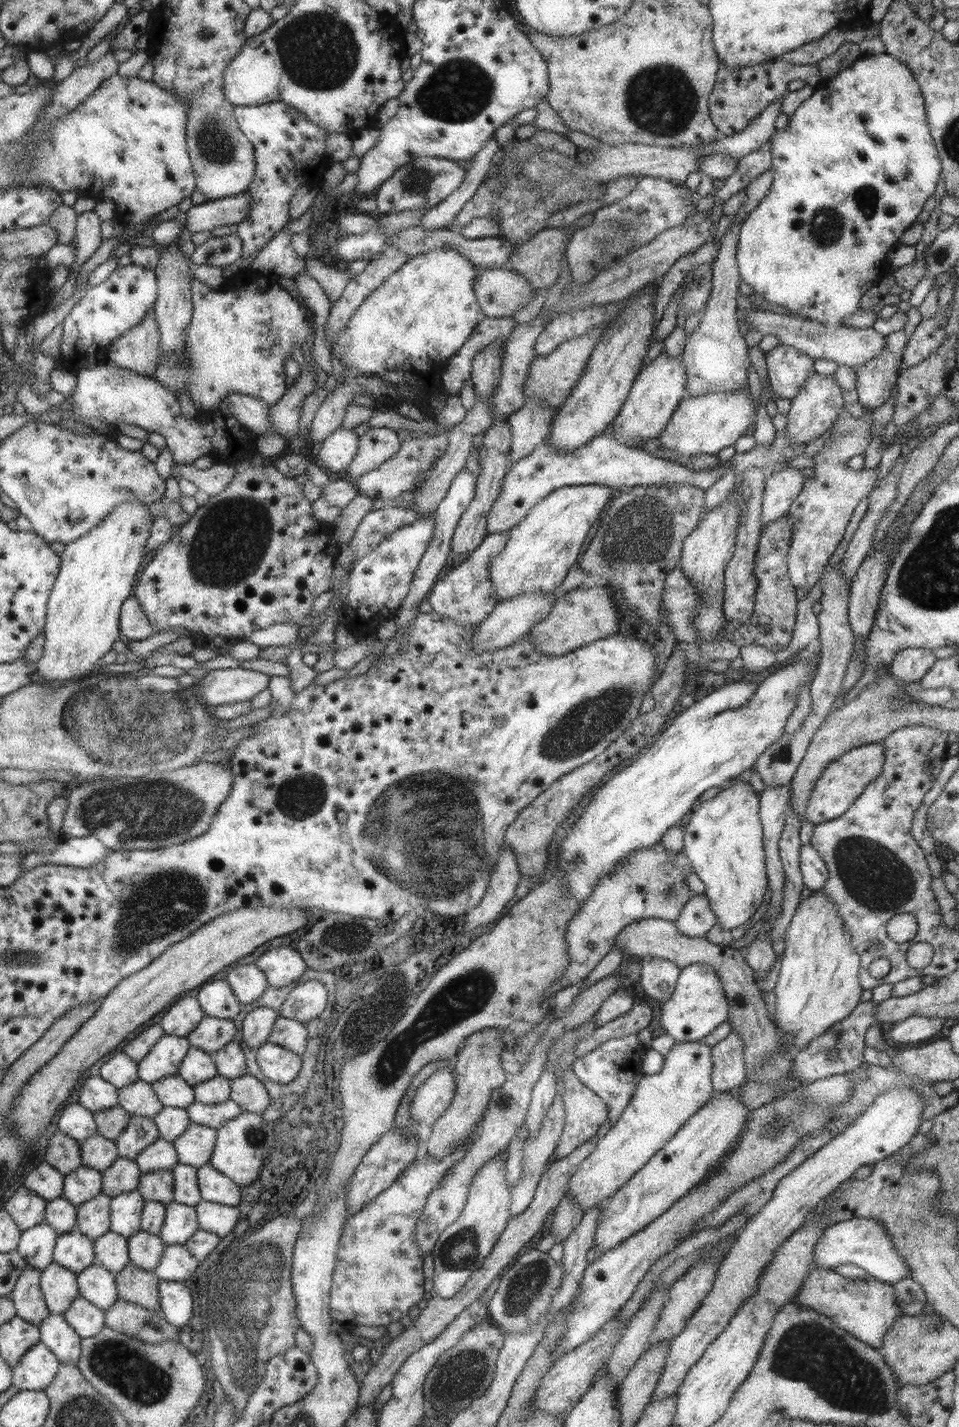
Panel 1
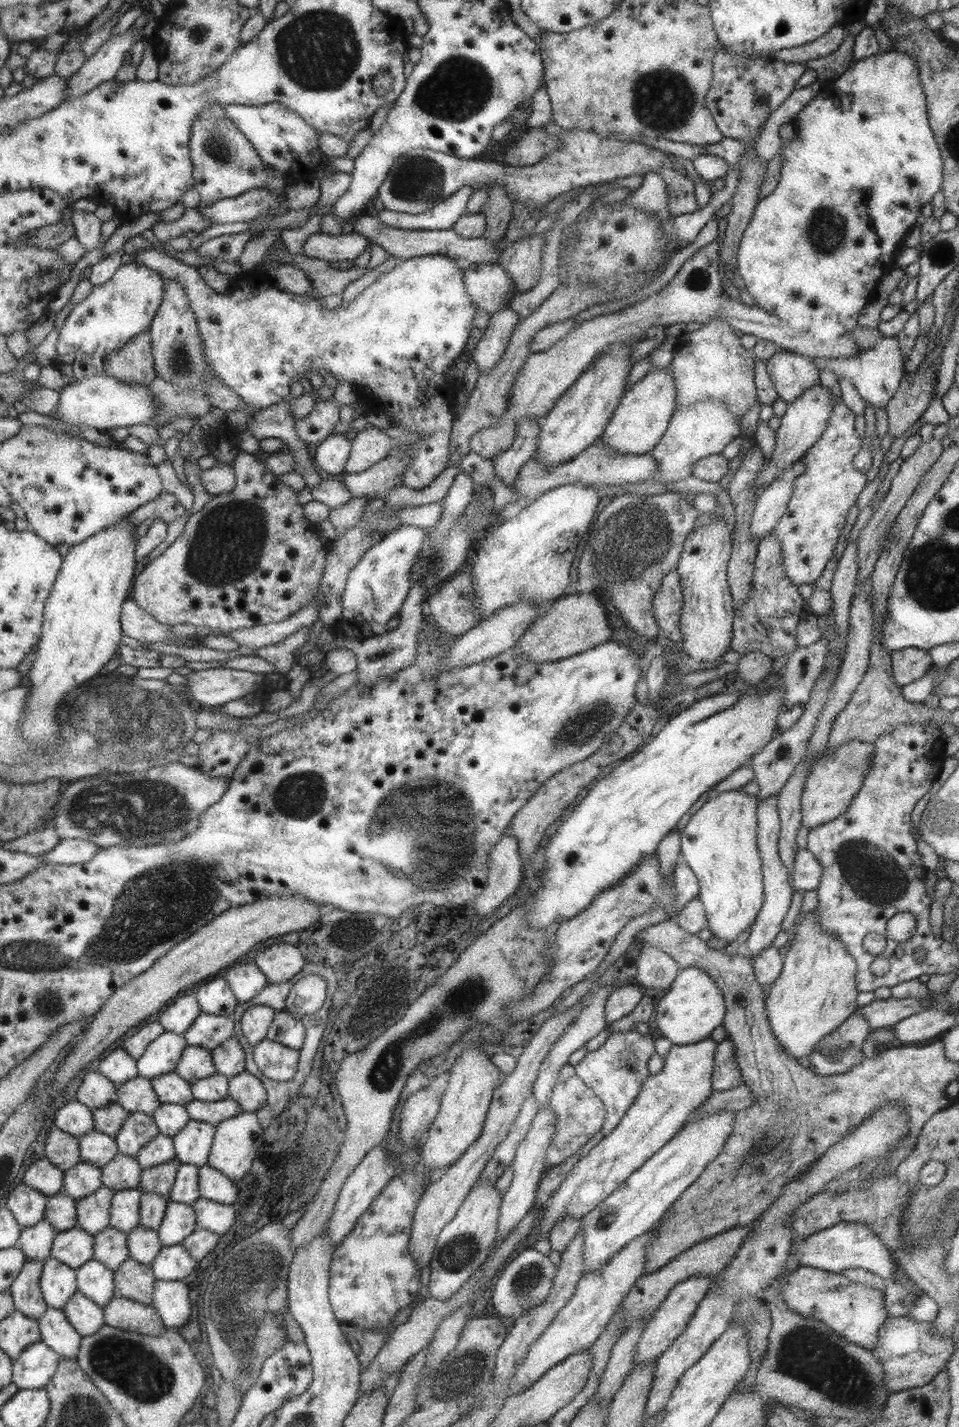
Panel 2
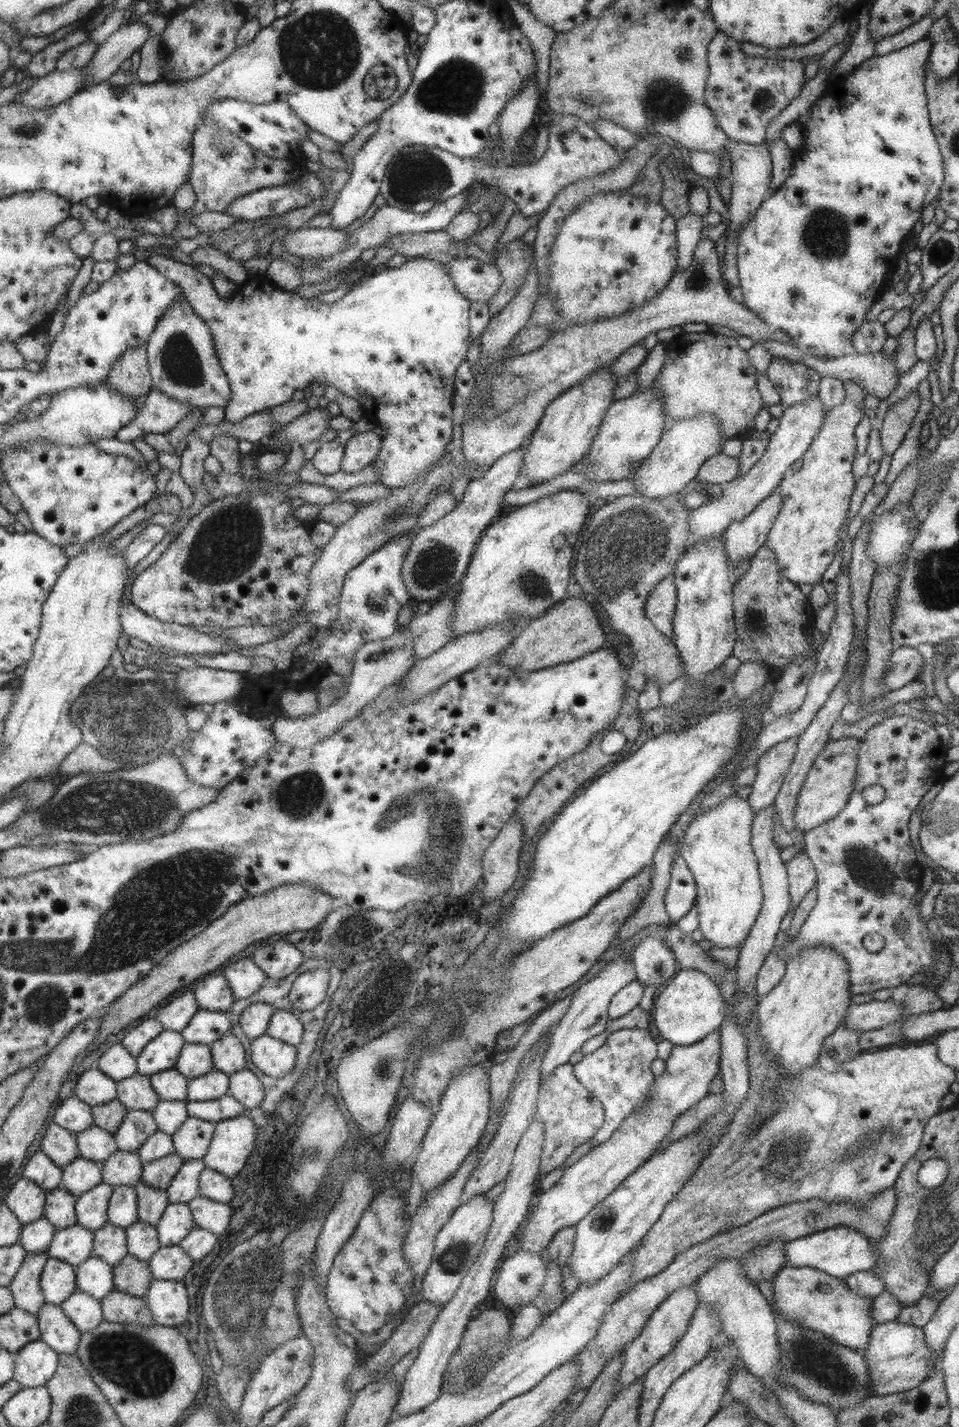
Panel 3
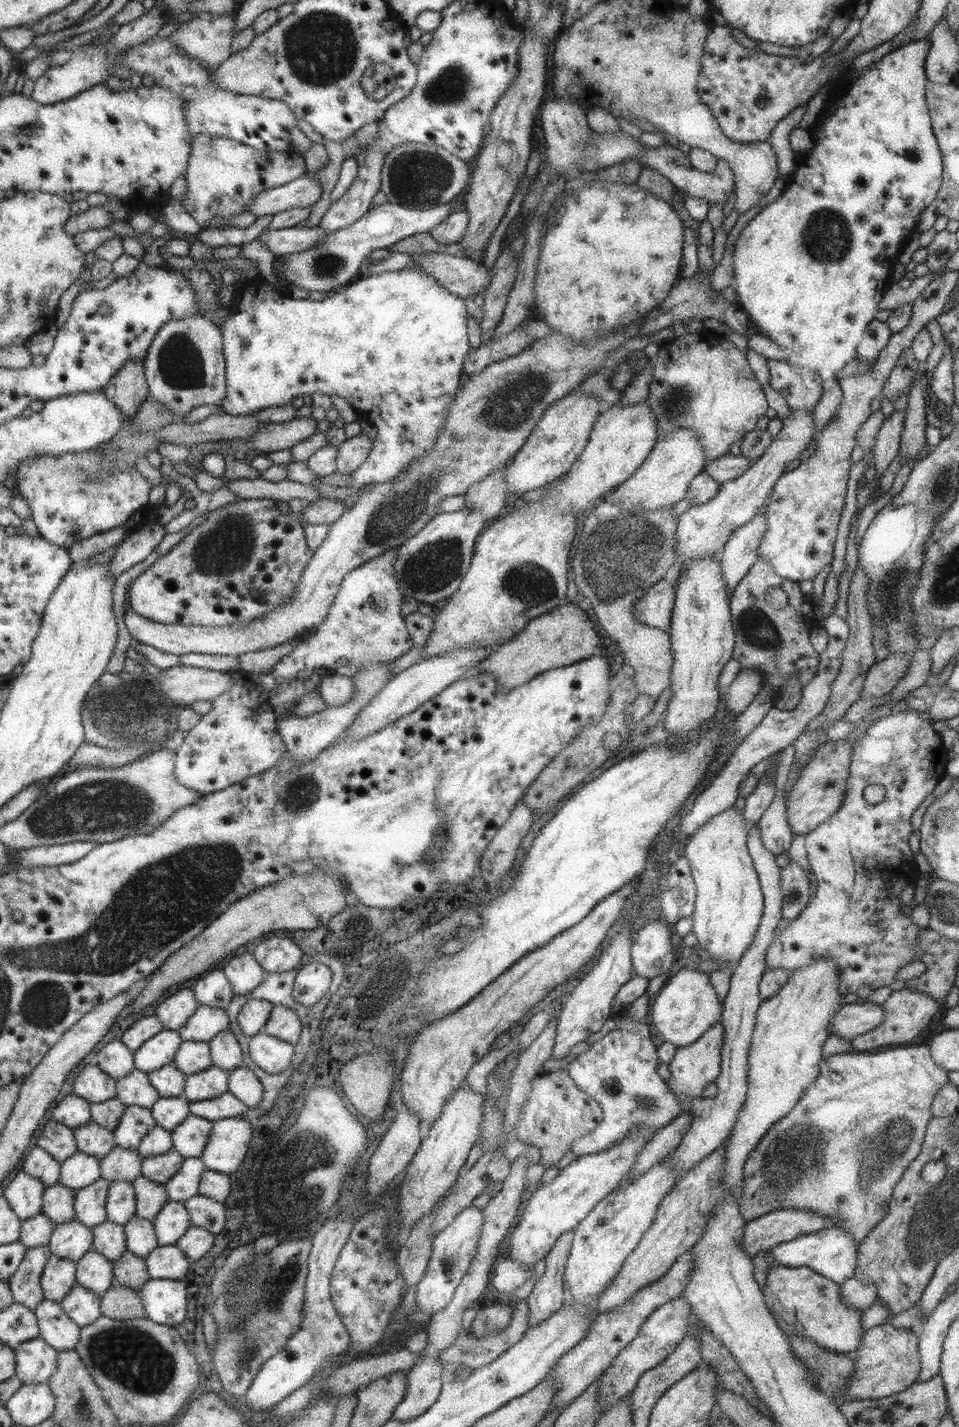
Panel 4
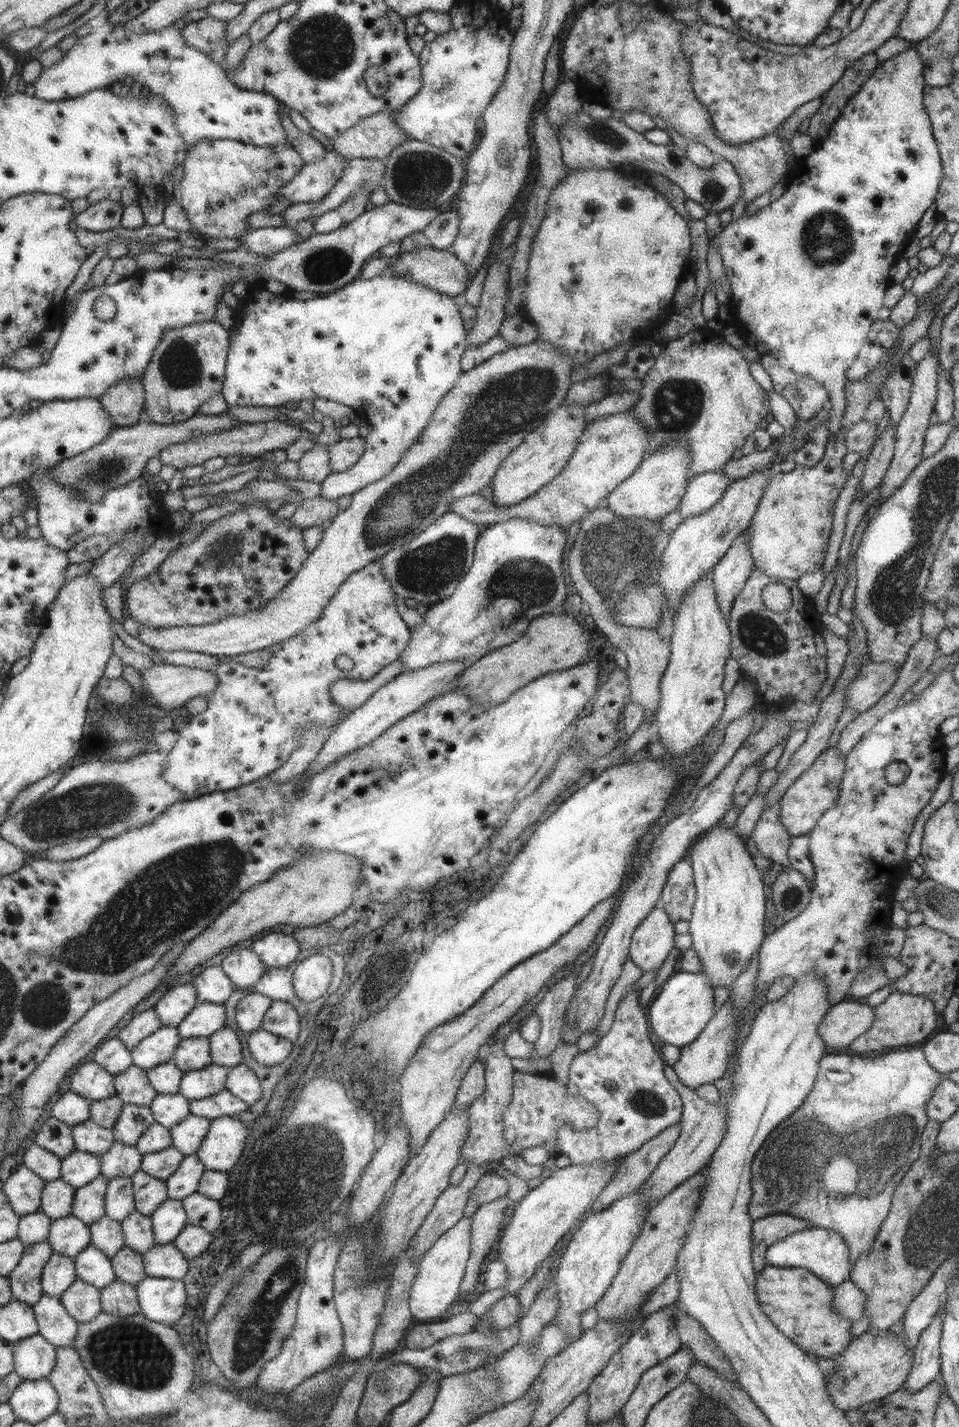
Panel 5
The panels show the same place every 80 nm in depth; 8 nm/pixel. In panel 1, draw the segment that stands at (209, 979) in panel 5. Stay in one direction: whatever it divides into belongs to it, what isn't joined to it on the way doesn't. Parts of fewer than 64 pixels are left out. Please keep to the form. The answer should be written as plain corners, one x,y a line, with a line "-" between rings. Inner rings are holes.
224,978
211,981
199,988
197,998
207,1016
220,1019
235,1019
244,1008
230,982

